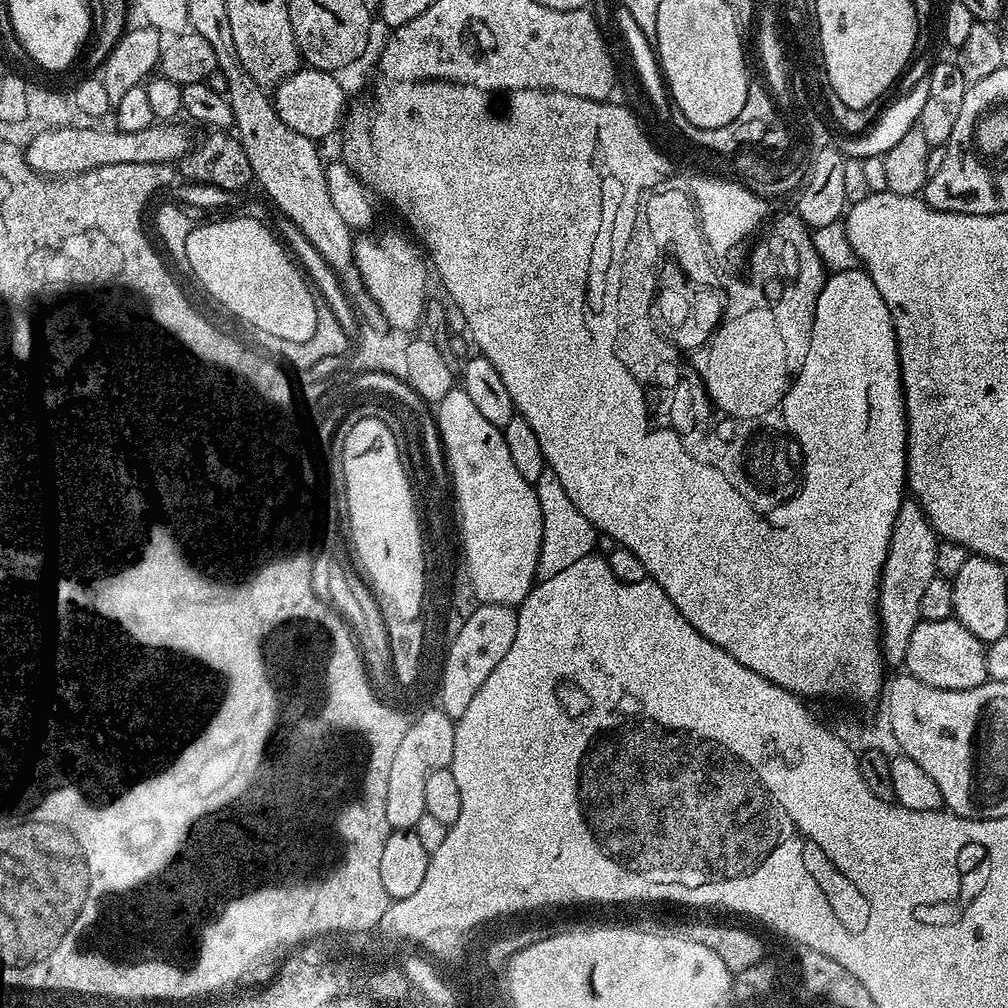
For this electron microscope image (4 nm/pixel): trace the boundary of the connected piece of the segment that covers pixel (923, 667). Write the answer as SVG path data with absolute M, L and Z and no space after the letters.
M954 618L942 622L921 620L918 626L914 626L903 667L907 675L918 678L918 682L942 690L970 690L988 680L986 645Z

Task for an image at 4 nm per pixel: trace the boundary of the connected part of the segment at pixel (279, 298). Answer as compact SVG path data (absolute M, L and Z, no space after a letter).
M232 216L226 226L194 230L186 251L192 255L196 279L225 313L231 314L239 323L257 333L277 332L280 337L294 340L294 332L304 330L304 322L312 322L312 305L316 300L310 302L305 298L305 281L299 271L292 272L293 257L286 254L283 247L280 248L276 248L274 241L268 240L266 233L260 232L258 225L252 224L250 217Z

